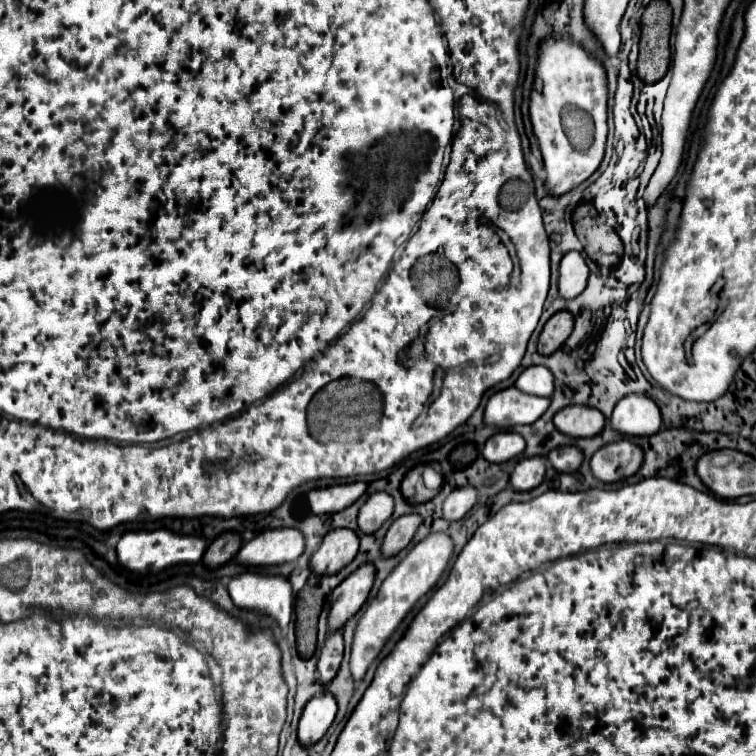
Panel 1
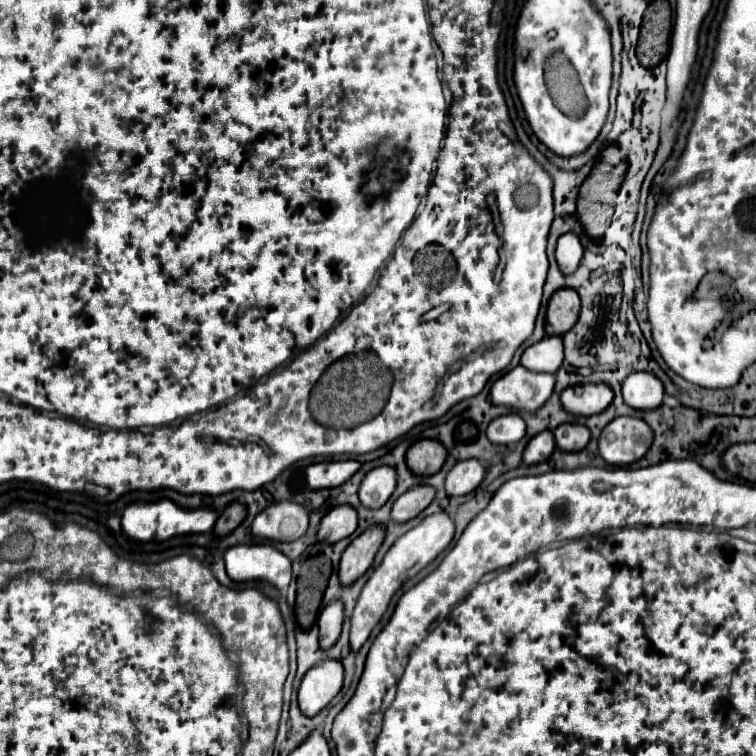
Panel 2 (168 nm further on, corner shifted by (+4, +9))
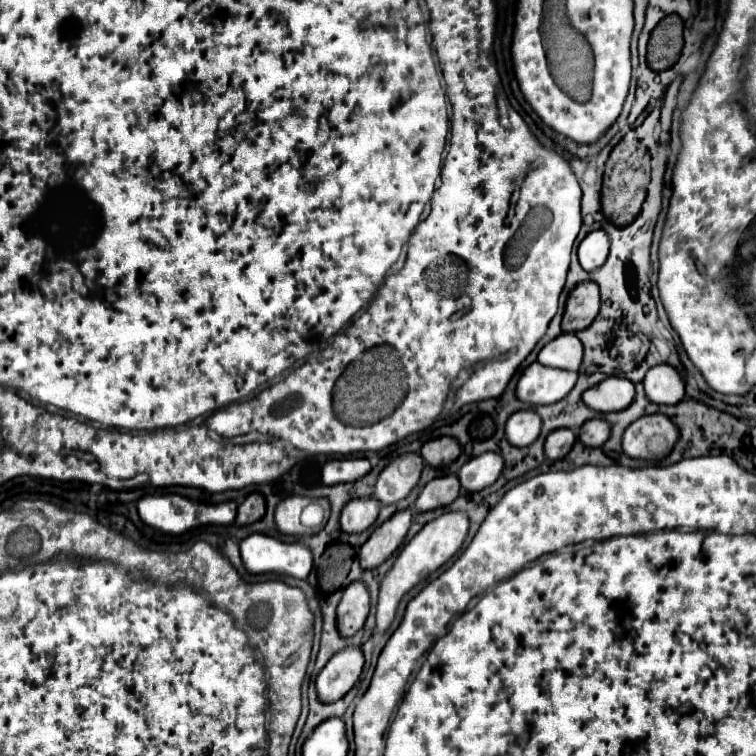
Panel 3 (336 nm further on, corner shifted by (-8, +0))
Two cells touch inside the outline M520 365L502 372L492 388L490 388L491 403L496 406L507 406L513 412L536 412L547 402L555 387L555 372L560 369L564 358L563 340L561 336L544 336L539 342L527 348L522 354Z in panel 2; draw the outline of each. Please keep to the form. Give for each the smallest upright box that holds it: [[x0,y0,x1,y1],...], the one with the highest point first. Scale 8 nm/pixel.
[[520,336,564,374],[489,365,555,412]]

